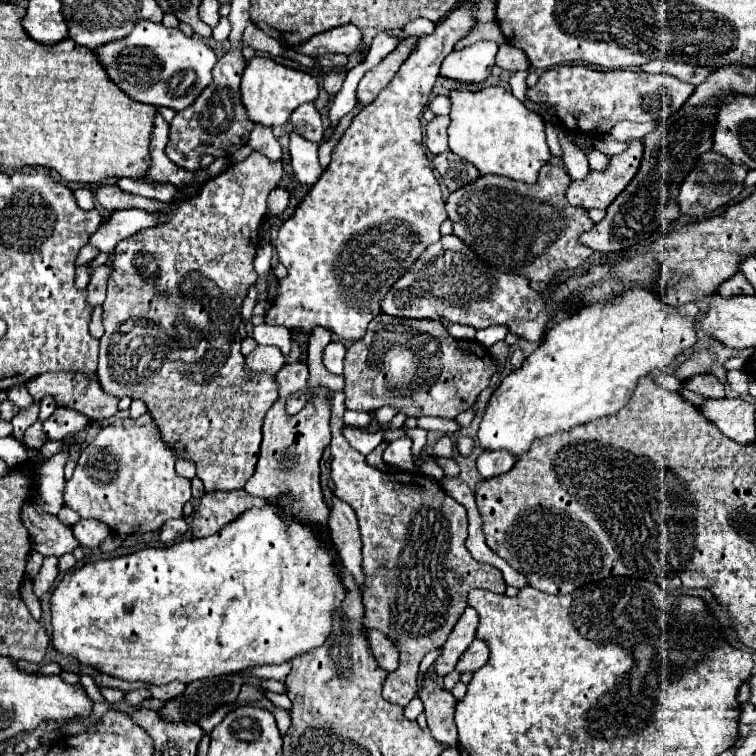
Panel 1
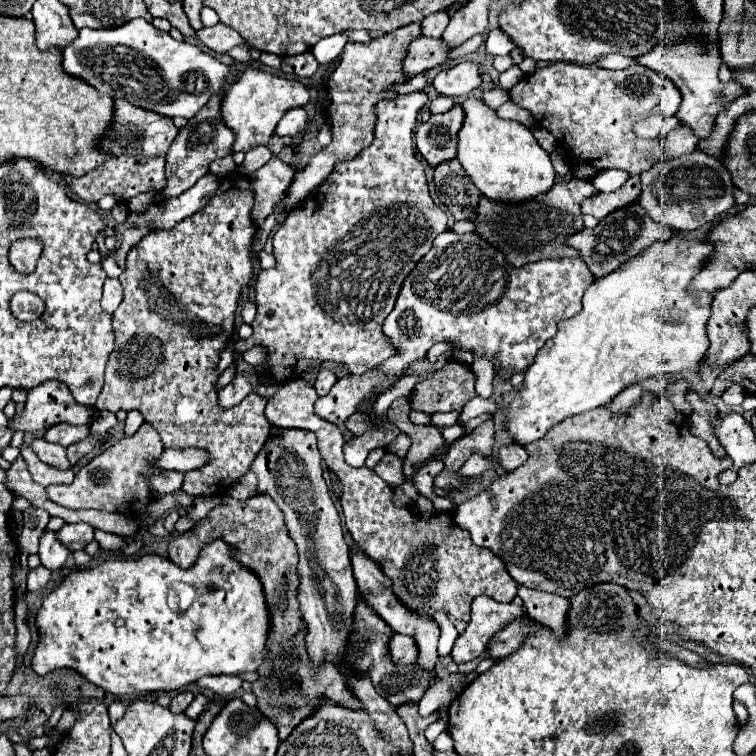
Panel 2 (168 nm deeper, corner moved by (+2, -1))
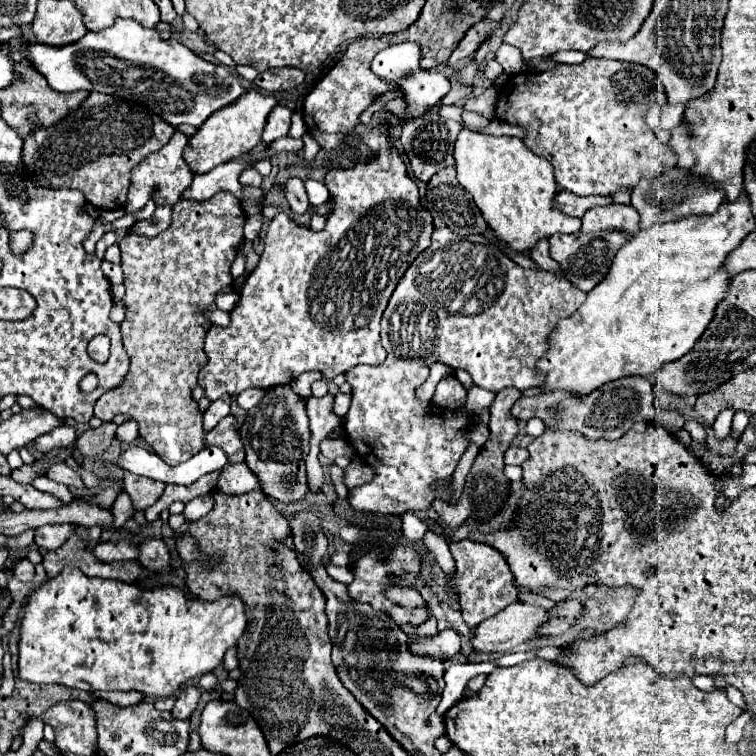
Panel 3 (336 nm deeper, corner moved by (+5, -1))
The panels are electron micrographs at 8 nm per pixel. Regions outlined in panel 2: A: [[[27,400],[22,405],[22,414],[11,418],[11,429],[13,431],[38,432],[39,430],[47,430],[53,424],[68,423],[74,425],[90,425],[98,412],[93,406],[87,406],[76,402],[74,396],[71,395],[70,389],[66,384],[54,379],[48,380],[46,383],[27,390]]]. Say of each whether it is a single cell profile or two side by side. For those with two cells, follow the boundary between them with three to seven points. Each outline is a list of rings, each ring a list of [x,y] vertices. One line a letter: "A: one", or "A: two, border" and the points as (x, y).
A: one

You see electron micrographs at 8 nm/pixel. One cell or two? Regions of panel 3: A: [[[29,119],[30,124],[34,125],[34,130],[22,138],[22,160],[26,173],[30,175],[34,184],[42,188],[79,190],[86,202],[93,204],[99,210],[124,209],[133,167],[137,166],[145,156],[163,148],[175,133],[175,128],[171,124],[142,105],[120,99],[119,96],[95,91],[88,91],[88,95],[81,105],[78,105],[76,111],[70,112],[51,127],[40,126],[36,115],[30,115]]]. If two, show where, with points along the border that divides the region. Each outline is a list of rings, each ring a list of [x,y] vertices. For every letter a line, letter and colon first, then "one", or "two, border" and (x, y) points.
A: one

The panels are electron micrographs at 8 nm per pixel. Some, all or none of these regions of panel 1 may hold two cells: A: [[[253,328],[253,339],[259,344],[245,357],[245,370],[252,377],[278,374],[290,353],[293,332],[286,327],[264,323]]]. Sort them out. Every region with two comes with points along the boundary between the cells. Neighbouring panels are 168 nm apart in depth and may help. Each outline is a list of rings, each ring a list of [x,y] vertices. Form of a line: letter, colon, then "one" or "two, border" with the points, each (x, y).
A: two, border (258, 344), (275, 346), (284, 360)

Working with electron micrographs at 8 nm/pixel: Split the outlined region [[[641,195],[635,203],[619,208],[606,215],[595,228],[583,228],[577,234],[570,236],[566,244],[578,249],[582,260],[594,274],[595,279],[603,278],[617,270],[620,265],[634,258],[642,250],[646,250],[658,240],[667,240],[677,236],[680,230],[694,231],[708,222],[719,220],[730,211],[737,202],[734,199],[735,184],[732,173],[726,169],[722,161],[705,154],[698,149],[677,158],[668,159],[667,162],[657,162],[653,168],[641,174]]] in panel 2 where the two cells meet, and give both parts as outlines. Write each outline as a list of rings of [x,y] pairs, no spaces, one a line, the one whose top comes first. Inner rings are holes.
[[[698,149],[667,162],[655,163],[653,168],[641,174],[640,187],[639,200],[643,211],[677,233],[680,230],[694,231],[708,222],[719,220],[737,204],[732,173],[722,161]]]
[[[637,199],[635,203],[606,215],[595,228],[583,228],[583,230],[577,231],[577,234],[570,236],[566,244],[580,251],[582,260],[594,274],[595,279],[598,279],[611,274],[620,265],[637,256],[642,250],[646,250],[654,242],[675,236],[677,236],[677,232],[672,228],[667,228],[664,224],[651,219],[651,216],[643,211],[641,202]]]

